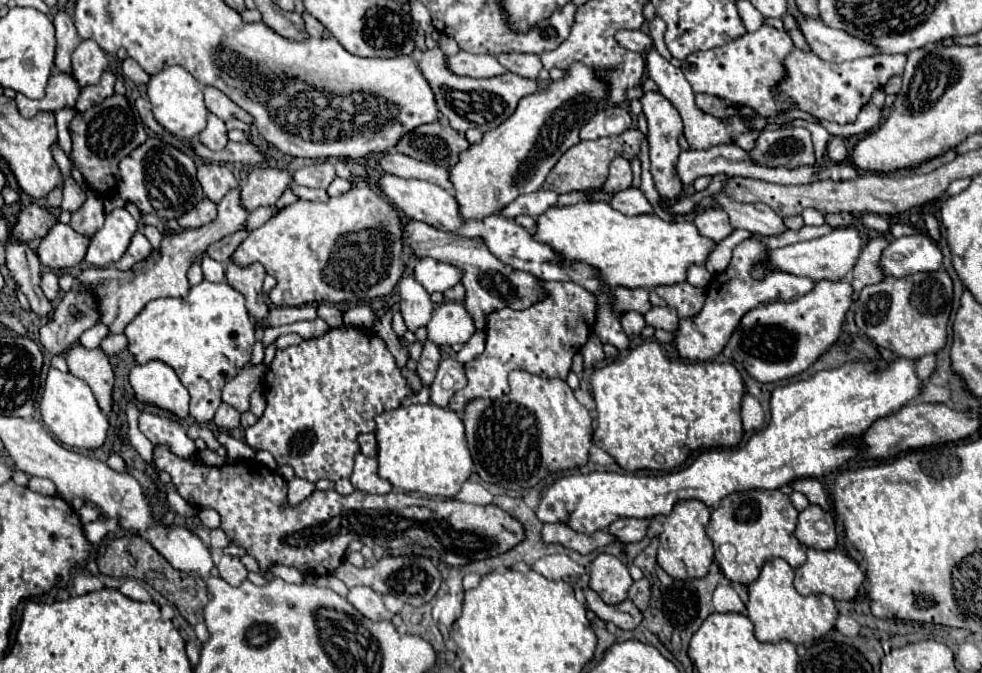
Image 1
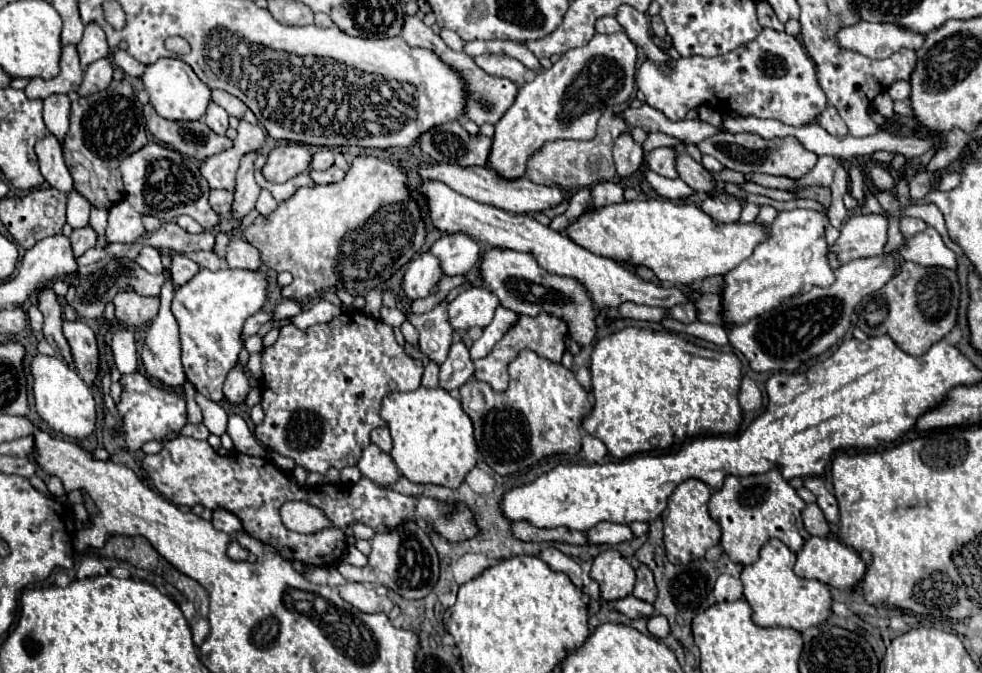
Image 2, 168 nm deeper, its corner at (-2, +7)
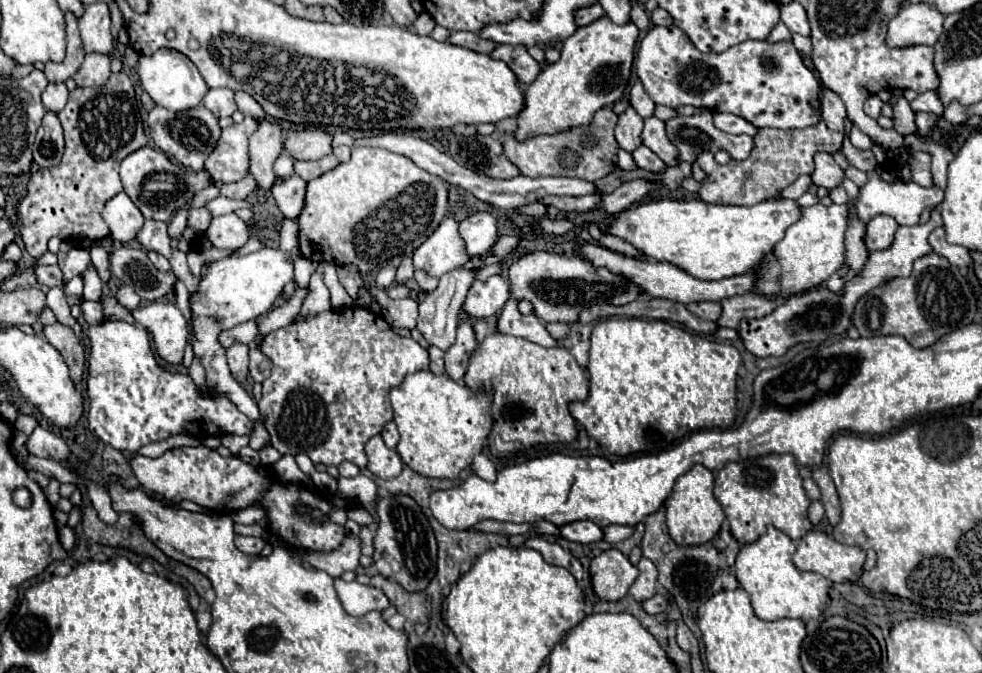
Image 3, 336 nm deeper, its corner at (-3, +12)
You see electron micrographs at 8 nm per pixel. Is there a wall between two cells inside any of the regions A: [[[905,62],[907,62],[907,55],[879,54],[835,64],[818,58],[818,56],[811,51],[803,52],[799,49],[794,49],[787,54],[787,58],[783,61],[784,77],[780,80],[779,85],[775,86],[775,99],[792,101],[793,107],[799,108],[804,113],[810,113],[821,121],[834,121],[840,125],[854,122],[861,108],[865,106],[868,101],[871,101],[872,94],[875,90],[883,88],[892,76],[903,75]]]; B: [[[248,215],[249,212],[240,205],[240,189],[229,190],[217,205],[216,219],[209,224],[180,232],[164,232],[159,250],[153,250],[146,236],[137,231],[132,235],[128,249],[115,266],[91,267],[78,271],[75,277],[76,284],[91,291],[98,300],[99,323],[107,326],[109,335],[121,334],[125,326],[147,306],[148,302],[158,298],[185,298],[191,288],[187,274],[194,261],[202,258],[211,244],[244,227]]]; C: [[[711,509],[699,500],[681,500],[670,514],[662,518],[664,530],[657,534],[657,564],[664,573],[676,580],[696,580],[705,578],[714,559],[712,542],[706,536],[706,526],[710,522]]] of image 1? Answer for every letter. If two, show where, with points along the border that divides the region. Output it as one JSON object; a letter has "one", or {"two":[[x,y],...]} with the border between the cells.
{"A":"one","B":{"two":[[153,251],[128,269],[122,270],[113,266]]},"C":"one"}

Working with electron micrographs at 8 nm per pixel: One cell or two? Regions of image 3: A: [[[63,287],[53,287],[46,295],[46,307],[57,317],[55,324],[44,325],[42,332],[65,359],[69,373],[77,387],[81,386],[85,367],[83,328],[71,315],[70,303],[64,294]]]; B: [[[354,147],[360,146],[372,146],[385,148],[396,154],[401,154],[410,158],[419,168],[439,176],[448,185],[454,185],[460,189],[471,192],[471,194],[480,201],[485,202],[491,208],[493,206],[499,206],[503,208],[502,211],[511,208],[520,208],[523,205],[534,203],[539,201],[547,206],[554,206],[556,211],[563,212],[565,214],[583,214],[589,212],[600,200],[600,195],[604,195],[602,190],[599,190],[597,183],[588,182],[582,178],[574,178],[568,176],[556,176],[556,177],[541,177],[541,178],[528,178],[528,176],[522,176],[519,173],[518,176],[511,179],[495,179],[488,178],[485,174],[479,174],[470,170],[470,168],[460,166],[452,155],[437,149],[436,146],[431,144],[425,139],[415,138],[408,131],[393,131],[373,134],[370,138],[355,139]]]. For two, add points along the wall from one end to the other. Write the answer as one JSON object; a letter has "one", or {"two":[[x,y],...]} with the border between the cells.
{"A":{"two":[[58,322],[69,327],[81,342]]},"B":{"two":[[599,195],[575,196],[546,193],[537,200]]}}

